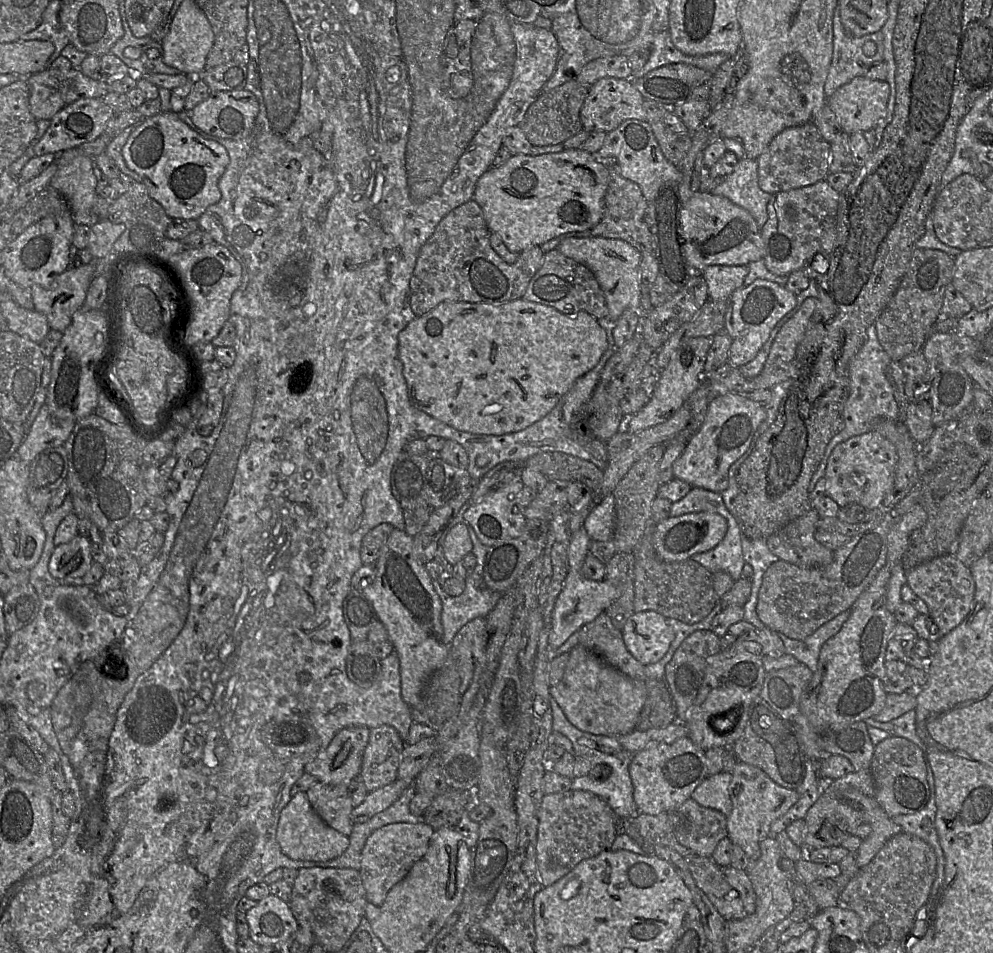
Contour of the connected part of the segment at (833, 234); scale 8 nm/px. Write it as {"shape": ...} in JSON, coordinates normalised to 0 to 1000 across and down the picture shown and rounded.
{"shape":[[[833,189],[777,205],[773,213],[773,231],[766,241],[769,255],[768,274],[775,285],[795,290],[797,286],[809,282],[811,277],[824,265],[836,270],[843,252],[844,217],[847,205],[848,203],[840,199]]]}

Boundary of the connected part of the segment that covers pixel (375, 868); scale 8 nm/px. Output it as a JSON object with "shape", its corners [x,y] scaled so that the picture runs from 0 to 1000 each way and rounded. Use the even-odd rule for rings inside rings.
{"shape":[[[403,863],[390,865],[374,874],[365,891],[361,913],[371,948],[379,951],[386,949],[393,932],[404,924],[416,907],[429,895],[437,872],[428,863]]]}

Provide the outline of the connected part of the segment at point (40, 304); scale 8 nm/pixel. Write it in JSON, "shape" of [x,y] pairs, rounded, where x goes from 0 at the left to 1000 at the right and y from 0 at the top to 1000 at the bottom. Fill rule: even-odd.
{"shape":[[[99,272],[81,280],[68,280],[48,301],[31,301],[34,325],[45,331],[51,345],[63,349],[75,328],[84,322]]]}

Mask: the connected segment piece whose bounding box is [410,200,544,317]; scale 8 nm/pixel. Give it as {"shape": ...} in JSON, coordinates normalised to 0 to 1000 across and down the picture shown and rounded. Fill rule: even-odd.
{"shape":[[[473,210],[453,221],[440,236],[437,244],[425,258],[413,293],[413,322],[425,332],[446,317],[507,319],[527,313],[534,294],[547,278],[548,265],[537,259],[523,267],[517,277],[510,276],[493,257],[493,240],[484,217]]]}

